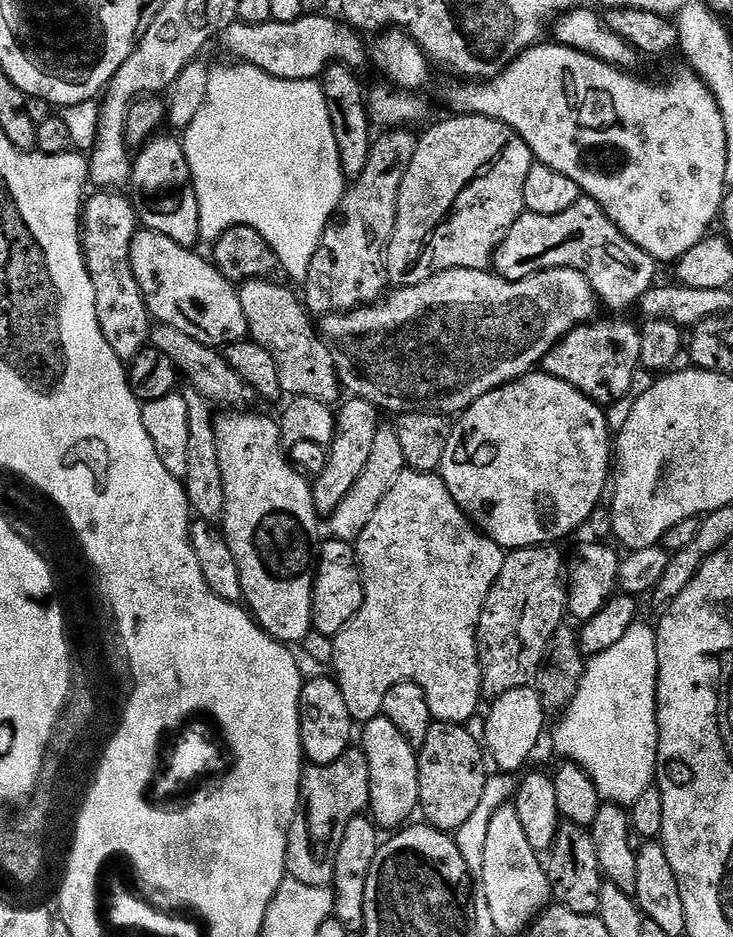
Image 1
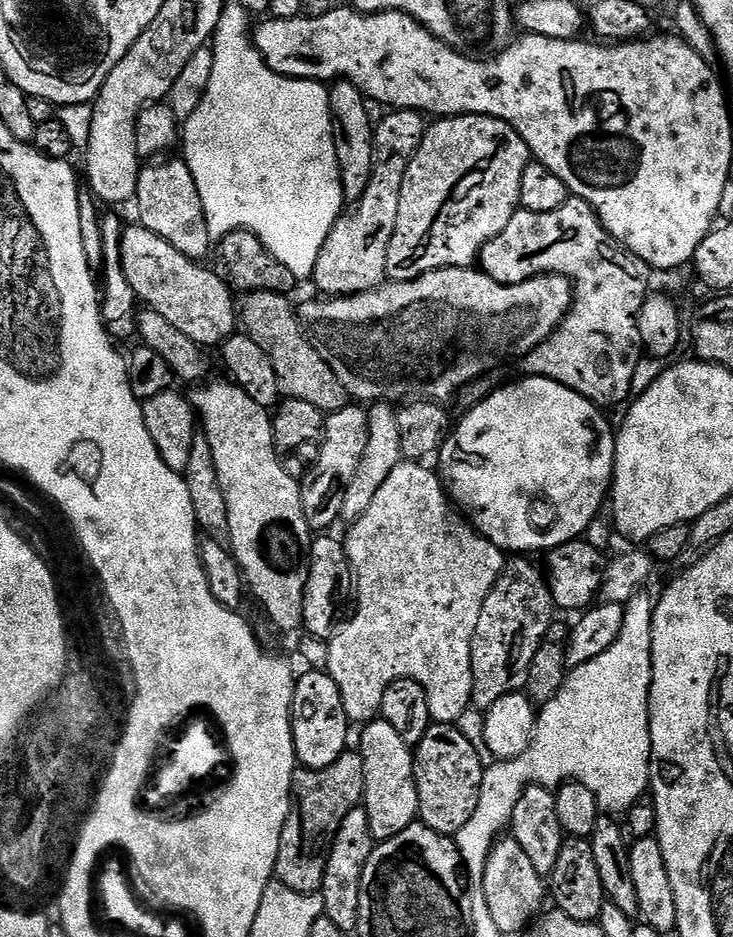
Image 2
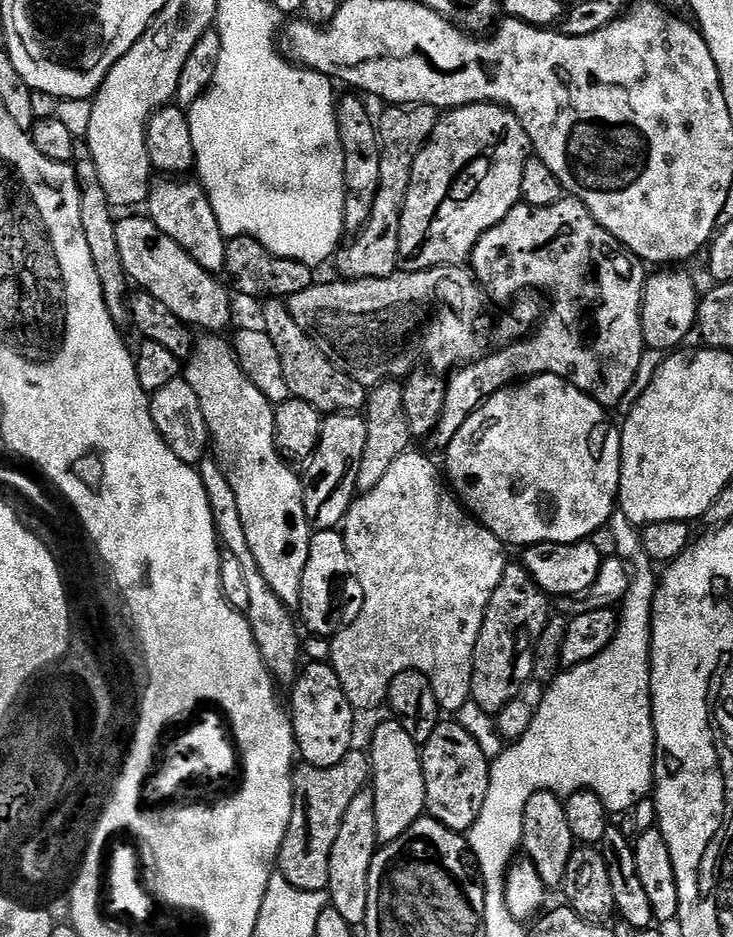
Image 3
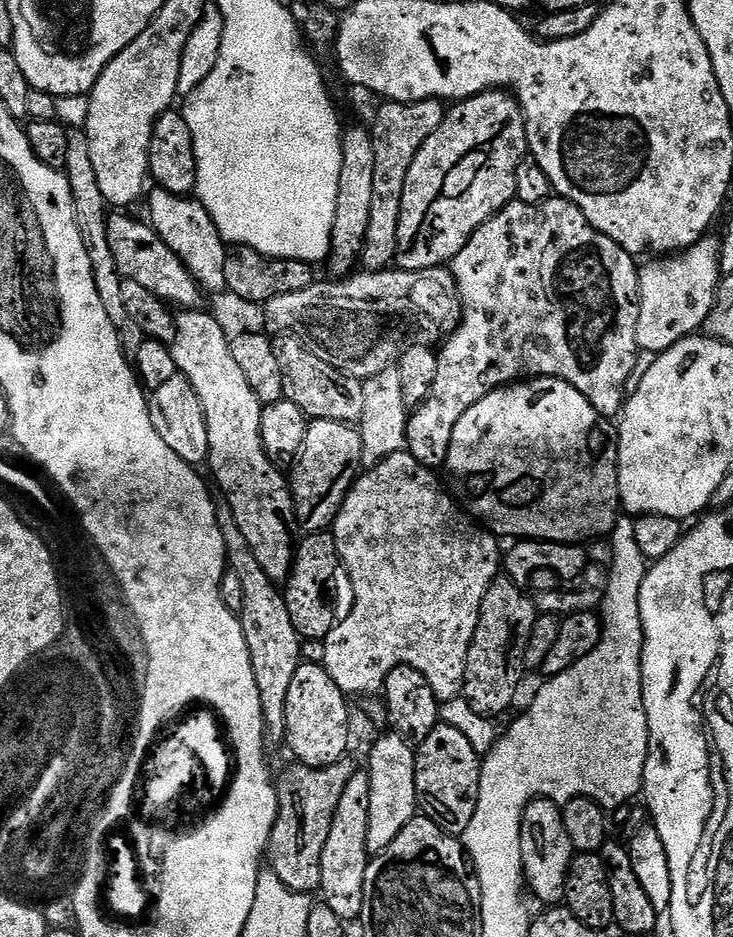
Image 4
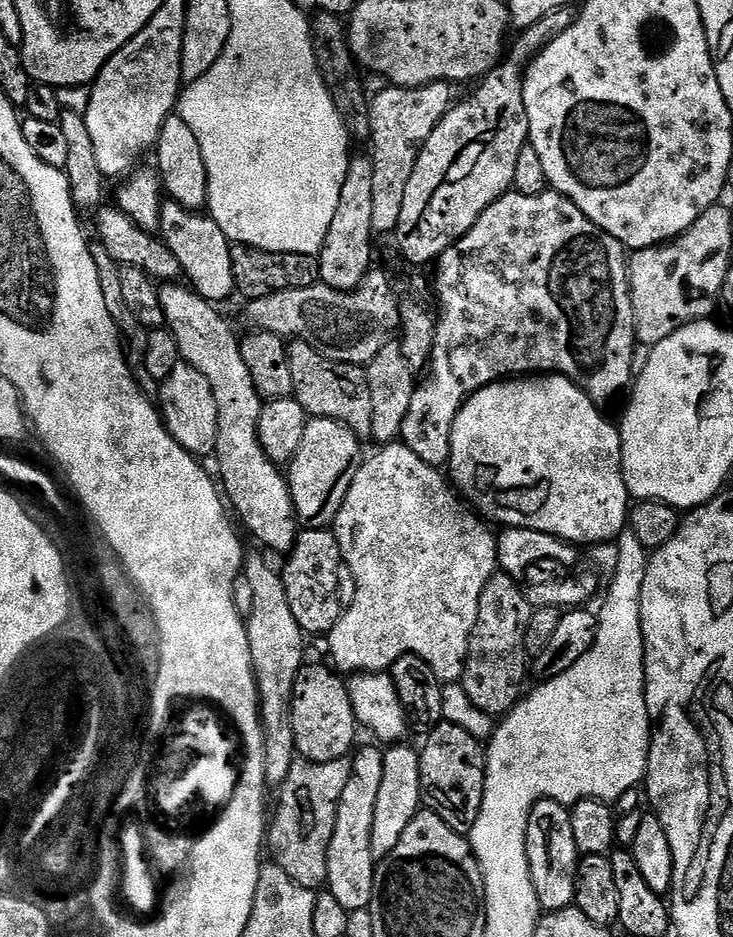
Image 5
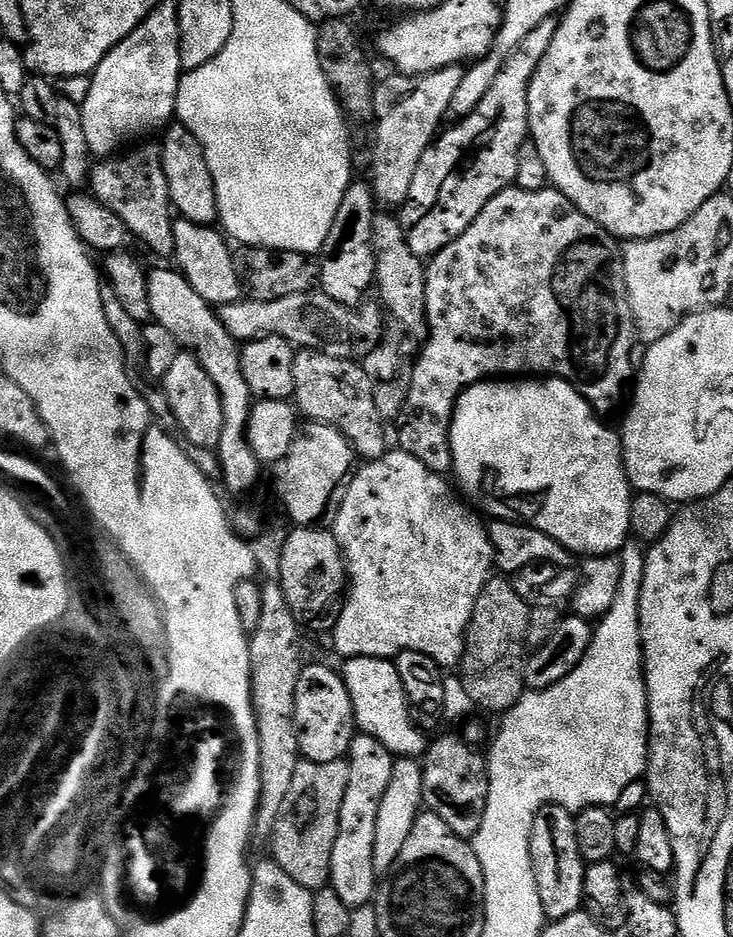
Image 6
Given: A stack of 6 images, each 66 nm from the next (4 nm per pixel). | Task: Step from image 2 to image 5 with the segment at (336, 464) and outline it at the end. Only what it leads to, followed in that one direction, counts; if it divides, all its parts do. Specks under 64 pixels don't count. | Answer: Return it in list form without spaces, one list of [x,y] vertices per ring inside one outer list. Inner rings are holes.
[[[309,419],[306,434],[302,434],[302,446],[287,465],[286,479],[296,507],[296,518],[308,528],[327,529],[333,523],[354,482],[354,474],[360,469],[361,437],[336,420]]]

